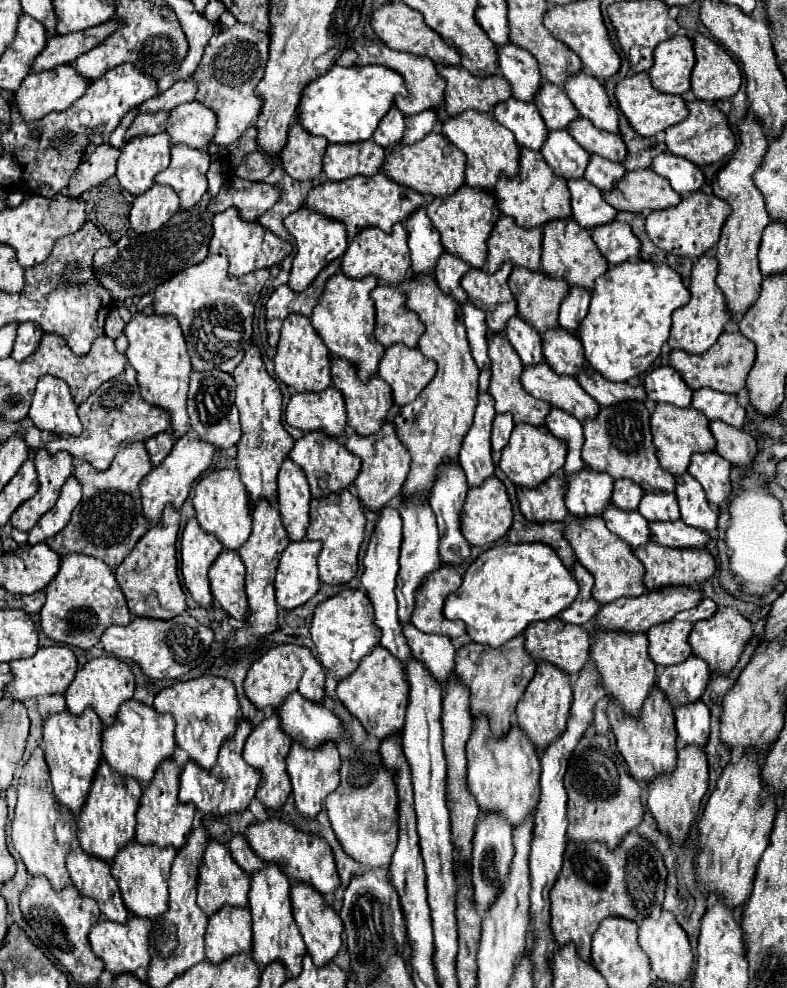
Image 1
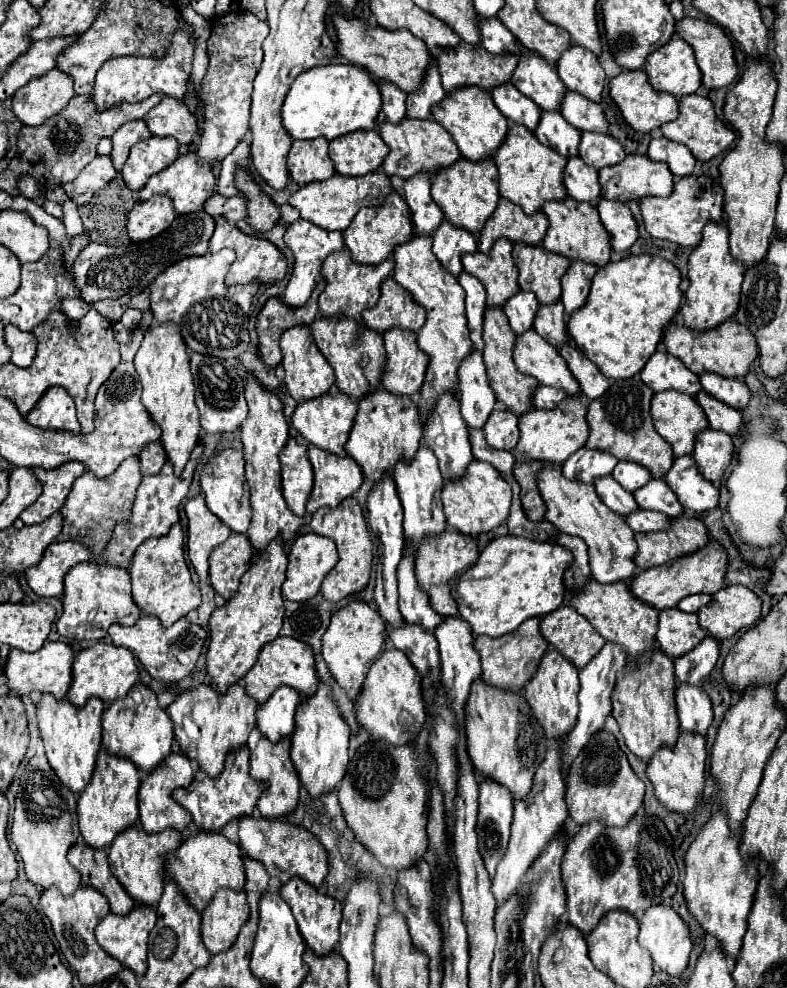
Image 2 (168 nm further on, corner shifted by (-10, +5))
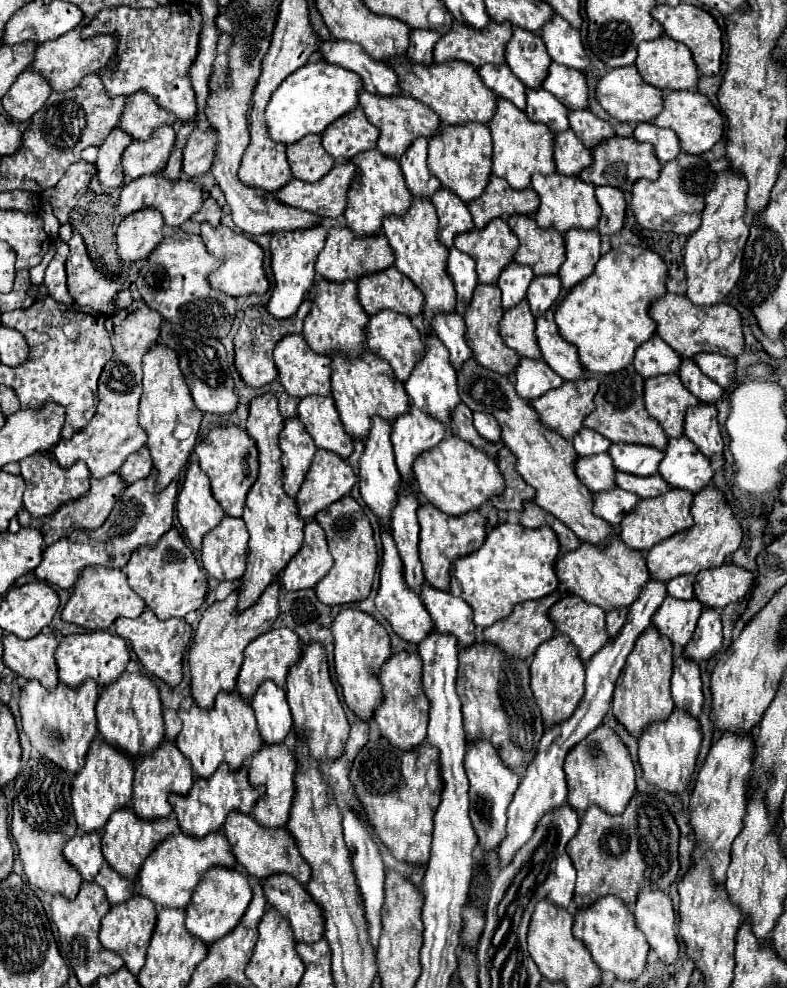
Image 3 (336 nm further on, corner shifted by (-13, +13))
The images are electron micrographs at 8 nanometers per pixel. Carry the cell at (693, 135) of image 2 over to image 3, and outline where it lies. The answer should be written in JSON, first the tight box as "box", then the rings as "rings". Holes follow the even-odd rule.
{"box":[655,90,723,154],"rings":[[[677,90],[665,94],[665,110],[655,118],[655,126],[671,128],[681,140],[681,148],[687,154],[703,154],[711,150],[723,138],[723,116],[715,110],[709,98],[693,90]]]}

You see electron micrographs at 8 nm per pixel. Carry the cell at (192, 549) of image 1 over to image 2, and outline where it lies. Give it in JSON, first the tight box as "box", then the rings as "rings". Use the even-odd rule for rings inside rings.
{"box":[184,494,232,580],"rings":[[[202,494],[190,498],[184,506],[184,512],[188,516],[190,562],[200,580],[208,580],[208,556],[212,548],[216,548],[230,536],[232,530],[206,508]]]}

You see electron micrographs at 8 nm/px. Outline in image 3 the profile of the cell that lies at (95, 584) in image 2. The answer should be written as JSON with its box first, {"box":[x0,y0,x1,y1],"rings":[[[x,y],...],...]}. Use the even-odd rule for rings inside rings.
{"box":[61,566,145,630],"rings":[[[89,566],[81,570],[77,584],[69,596],[69,602],[61,610],[61,618],[65,622],[89,628],[89,630],[105,630],[113,624],[115,618],[135,618],[145,610],[145,602],[129,588],[127,576],[119,568],[105,568],[105,566]]]}

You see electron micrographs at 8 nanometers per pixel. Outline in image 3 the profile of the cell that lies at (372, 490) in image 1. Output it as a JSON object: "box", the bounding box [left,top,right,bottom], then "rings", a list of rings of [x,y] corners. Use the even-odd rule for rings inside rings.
{"box":[331,352,411,440],"rings":[[[365,352],[355,362],[349,362],[341,354],[335,354],[331,358],[331,370],[333,370],[331,392],[335,398],[335,406],[339,410],[347,434],[357,440],[367,440],[373,416],[379,416],[385,422],[393,424],[399,416],[403,416],[411,408],[411,400],[407,398],[405,386],[393,376],[391,366],[371,352]]]}

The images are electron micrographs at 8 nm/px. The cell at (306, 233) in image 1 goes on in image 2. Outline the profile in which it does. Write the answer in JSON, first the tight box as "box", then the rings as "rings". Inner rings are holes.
{"box":[282,220,344,306],"rings":[[[296,220],[294,224],[290,224],[286,228],[284,234],[284,242],[286,246],[292,250],[294,254],[294,266],[290,272],[290,280],[288,286],[282,294],[282,302],[286,306],[304,306],[306,300],[310,298],[316,280],[320,278],[320,266],[324,262],[324,258],[340,248],[344,248],[344,240],[342,240],[342,232],[330,232],[330,230],[322,230],[320,226],[308,222],[308,220]]]}

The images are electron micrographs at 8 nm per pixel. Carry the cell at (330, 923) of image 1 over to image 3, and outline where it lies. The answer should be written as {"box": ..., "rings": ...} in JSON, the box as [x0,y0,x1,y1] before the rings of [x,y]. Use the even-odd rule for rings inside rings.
{"box":[263,874,323,944],"rings":[[[273,874],[263,884],[265,896],[289,922],[297,942],[313,944],[323,938],[323,906],[311,900],[311,894],[291,878],[291,874]]]}

